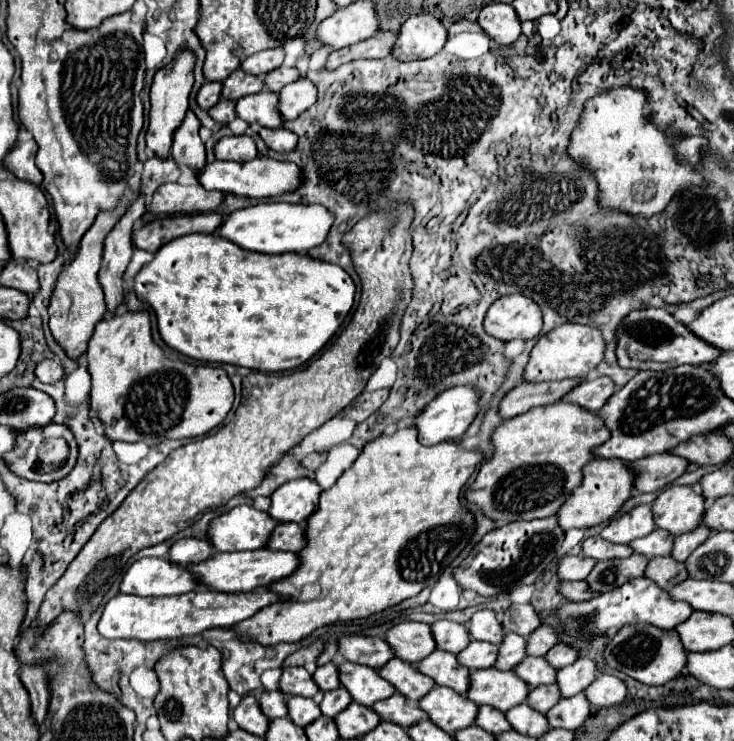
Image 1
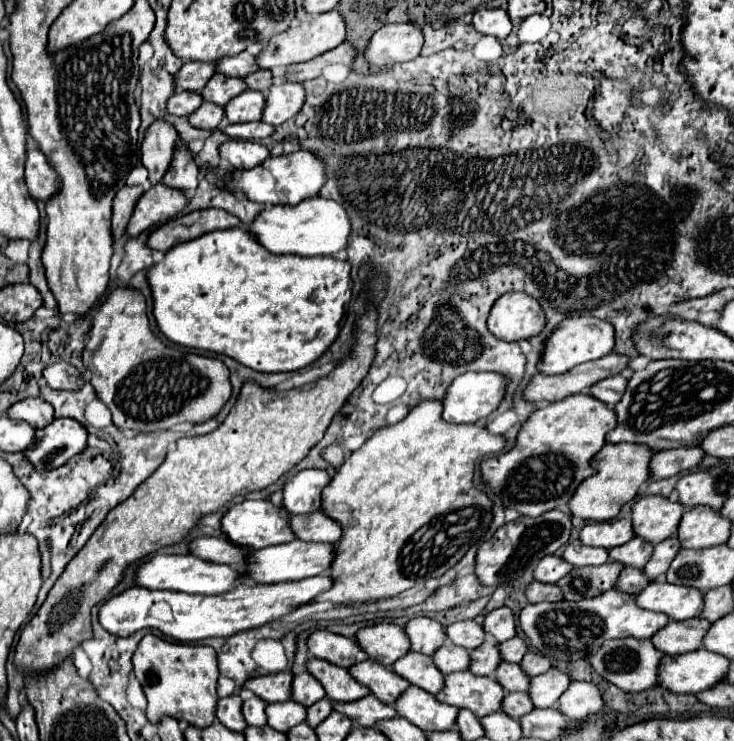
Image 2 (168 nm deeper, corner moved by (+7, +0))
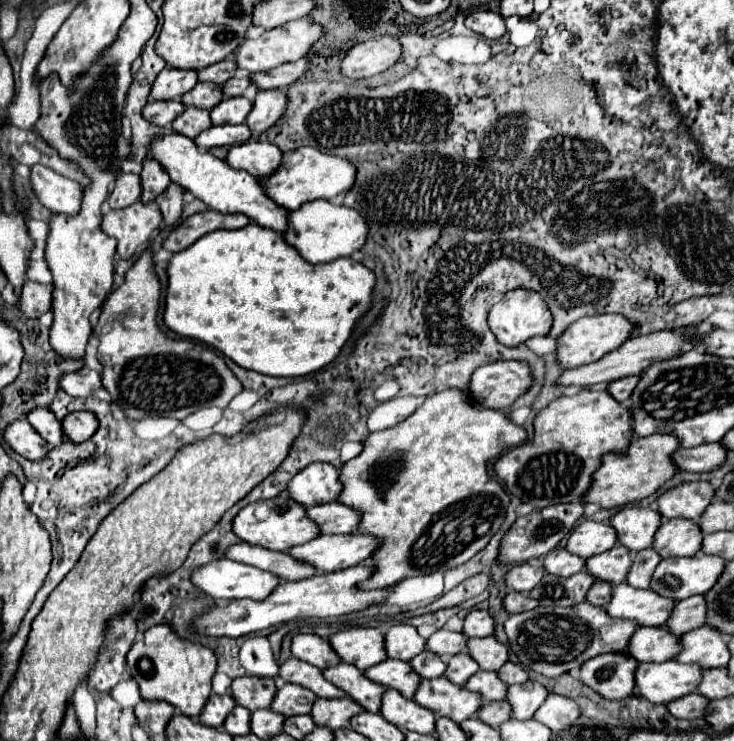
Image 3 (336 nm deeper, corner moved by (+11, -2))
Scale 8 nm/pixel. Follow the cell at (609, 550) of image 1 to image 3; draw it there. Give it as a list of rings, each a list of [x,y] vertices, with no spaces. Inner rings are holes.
[[[555,548],[543,558],[543,568],[547,574],[569,578],[569,576],[573,576],[585,568],[585,560],[565,552],[563,548]]]

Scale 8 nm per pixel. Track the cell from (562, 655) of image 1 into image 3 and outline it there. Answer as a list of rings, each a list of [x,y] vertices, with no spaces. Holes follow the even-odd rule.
[[[505,662],[505,664],[497,670],[497,676],[499,676],[507,686],[527,682],[527,672],[525,672],[519,664],[511,664],[511,662]]]

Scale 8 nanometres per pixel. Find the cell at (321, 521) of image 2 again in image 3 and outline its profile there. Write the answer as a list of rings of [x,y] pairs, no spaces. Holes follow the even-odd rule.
[[[341,502],[331,504],[319,504],[307,508],[309,518],[315,520],[323,534],[353,534],[359,530],[361,512],[355,508],[349,508]]]

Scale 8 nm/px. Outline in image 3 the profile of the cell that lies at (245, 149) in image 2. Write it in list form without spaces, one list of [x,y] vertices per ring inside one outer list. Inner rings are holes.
[[[249,140],[229,150],[227,162],[233,168],[247,170],[257,178],[265,178],[265,176],[271,176],[281,166],[281,156],[283,152],[275,144]]]

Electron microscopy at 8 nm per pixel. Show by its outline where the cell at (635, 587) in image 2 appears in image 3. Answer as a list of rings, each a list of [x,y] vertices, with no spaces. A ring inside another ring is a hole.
[[[597,580],[597,582],[589,588],[589,592],[587,592],[587,596],[585,596],[585,602],[593,604],[593,606],[605,608],[605,604],[609,602],[609,592],[611,592],[611,588],[613,588],[611,584],[605,584],[605,582]]]

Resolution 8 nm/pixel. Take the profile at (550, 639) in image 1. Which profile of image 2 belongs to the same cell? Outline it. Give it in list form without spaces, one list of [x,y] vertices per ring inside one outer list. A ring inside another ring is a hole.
[[[511,638],[509,642],[499,644],[501,658],[507,662],[521,662],[521,658],[527,654],[527,644],[521,638]]]

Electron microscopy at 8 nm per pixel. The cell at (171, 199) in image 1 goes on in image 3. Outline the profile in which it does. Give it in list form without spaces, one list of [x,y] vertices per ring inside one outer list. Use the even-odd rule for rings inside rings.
[[[131,204],[121,210],[111,210],[101,220],[101,230],[117,240],[117,254],[123,260],[133,258],[161,224],[157,204]]]

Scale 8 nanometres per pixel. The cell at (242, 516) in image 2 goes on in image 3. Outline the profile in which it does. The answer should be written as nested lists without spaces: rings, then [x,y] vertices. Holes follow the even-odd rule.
[[[287,490],[285,494],[279,494],[275,498],[259,500],[245,506],[233,520],[233,532],[249,544],[257,544],[269,550],[283,550],[283,552],[291,550],[297,544],[305,544],[321,534],[319,526],[307,516],[307,508],[303,504],[297,504]]]

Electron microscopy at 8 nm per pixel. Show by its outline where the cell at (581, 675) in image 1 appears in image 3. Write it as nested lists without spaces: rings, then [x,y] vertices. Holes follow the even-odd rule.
[[[523,682],[523,684],[513,684],[507,688],[507,702],[511,704],[511,718],[515,720],[529,720],[533,718],[533,712],[545,702],[545,686],[539,682]]]

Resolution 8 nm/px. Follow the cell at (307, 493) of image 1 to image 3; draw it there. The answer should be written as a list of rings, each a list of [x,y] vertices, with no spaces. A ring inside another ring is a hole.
[[[313,462],[289,482],[293,500],[297,500],[299,504],[307,504],[307,508],[337,500],[341,488],[343,486],[339,480],[339,470],[329,462]]]

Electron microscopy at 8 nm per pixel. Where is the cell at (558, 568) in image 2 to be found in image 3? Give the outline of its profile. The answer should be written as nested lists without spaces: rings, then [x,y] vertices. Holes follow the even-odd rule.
[[[517,564],[505,574],[505,586],[515,592],[529,592],[539,584],[541,576],[545,576],[545,570],[541,566]]]

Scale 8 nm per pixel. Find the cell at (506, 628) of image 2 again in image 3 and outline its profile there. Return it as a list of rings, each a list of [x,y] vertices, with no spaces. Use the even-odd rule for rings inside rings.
[[[471,610],[463,620],[463,630],[467,638],[485,638],[493,634],[493,618],[483,610]]]

